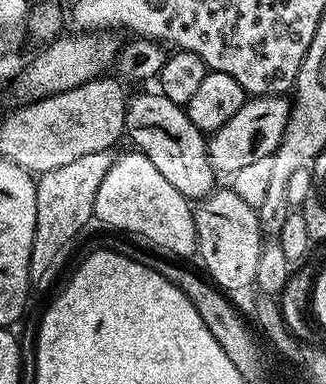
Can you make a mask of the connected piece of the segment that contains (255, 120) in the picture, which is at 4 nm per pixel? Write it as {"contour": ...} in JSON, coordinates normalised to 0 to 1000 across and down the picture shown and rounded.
{"contour":[[[807,245],[758,253],[755,268],[672,339],[653,341],[638,359],[644,424],[672,456],[715,456],[721,443],[752,438],[782,417],[810,417],[853,393],[859,365],[890,310],[896,266],[859,245]]]}

